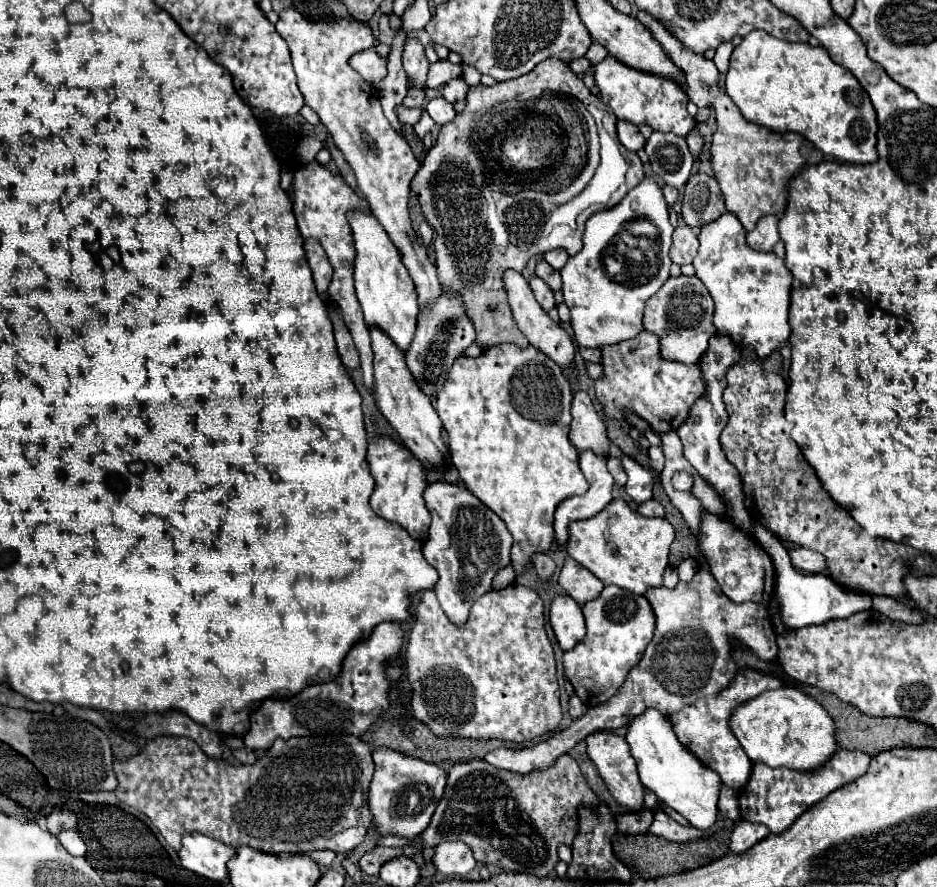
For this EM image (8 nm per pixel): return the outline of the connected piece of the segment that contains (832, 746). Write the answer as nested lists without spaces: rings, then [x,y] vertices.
[[[794,687],[764,691],[732,711],[730,729],[752,761],[764,761],[770,767],[788,767],[812,771],[824,765],[838,749],[834,739],[834,721],[826,709]]]

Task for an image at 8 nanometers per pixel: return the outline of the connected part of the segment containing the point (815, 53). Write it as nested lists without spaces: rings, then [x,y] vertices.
[[[752,31],[732,51],[726,93],[750,123],[770,127],[772,131],[798,131],[822,153],[838,161],[874,163],[878,159],[878,123],[868,93],[822,47],[790,43],[766,31]]]

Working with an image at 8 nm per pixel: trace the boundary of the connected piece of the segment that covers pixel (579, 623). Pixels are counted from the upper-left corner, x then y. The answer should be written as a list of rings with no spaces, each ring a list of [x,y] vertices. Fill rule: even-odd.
[[[570,595],[554,597],[550,605],[550,625],[562,651],[570,651],[586,635],[582,609]]]

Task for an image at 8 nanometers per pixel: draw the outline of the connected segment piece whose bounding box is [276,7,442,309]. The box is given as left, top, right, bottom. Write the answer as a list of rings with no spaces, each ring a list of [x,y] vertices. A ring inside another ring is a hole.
[[[296,7],[280,11],[276,31],[286,39],[292,51],[294,71],[298,75],[298,87],[304,95],[304,103],[318,113],[324,127],[330,131],[336,147],[344,153],[352,171],[358,177],[358,187],[368,199],[374,217],[386,229],[390,241],[398,247],[402,263],[406,265],[418,293],[420,309],[434,303],[442,295],[440,281],[436,277],[436,267],[426,255],[426,247],[418,243],[418,235],[412,229],[408,217],[408,195],[410,181],[418,171],[418,161],[382,113],[378,91],[368,85],[358,71],[348,65],[350,55],[374,47],[376,39],[368,23],[364,21],[308,21]]]

